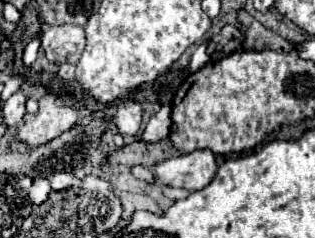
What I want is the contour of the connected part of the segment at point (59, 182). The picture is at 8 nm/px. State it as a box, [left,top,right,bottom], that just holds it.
[49,173,73,191]

